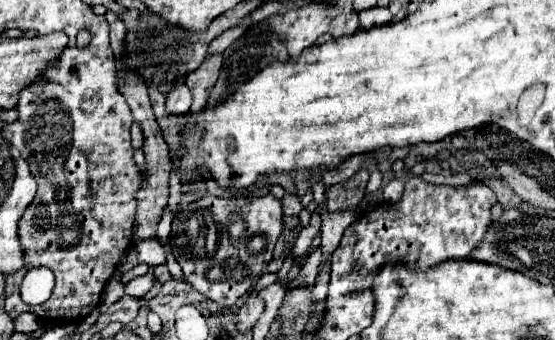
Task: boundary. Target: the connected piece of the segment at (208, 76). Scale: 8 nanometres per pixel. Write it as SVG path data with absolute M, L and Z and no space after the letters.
M214 54L210 58L206 58L202 62L202 66L198 70L194 70L194 74L188 74L186 76L184 82L186 82L186 86L190 88L190 92L194 96L194 102L192 102L192 108L190 108L188 116L198 116L204 110L206 100L208 100L208 94L210 94L212 86L218 80L220 66L222 66L222 56L220 54Z

